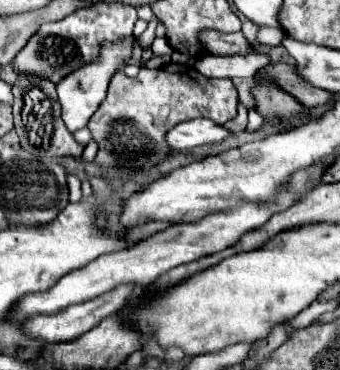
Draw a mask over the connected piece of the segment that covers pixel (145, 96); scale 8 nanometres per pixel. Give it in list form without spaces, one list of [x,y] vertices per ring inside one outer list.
[[[168,63],[160,69],[142,67],[134,79],[118,71],[108,85],[106,99],[88,121],[92,139],[98,143],[94,163],[106,169],[156,169],[172,153],[166,143],[166,133],[174,125],[196,117],[230,121],[238,113],[238,103],[238,91],[230,79],[208,79],[188,65]]]

